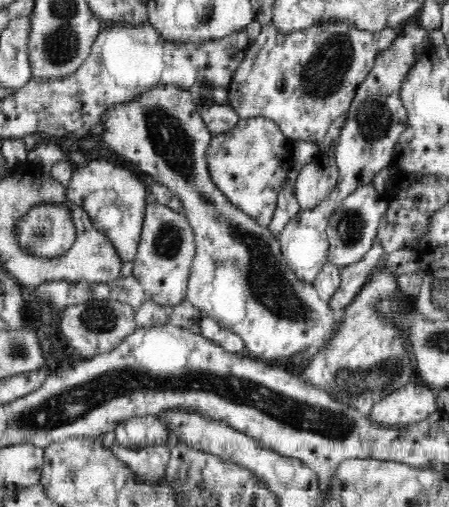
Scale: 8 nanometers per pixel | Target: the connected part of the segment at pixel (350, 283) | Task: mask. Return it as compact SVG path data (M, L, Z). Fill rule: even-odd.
M374 242L371 250L368 250L360 262L355 265L341 268L341 284L339 290L329 300L329 305L337 312L344 310L353 304L357 294L365 288L372 275L376 272L376 266L381 262L384 250Z

